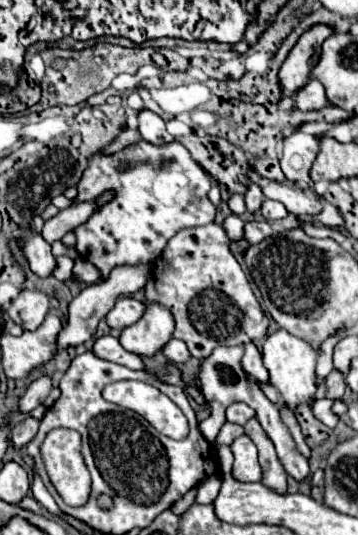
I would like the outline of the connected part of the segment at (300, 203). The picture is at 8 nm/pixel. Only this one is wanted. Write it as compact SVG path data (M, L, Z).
M277 181L265 183L263 195L267 199L281 201L287 207L287 211L295 213L295 215L317 215L323 209L323 205L313 195L309 195L305 189L299 189L299 187L291 189Z

